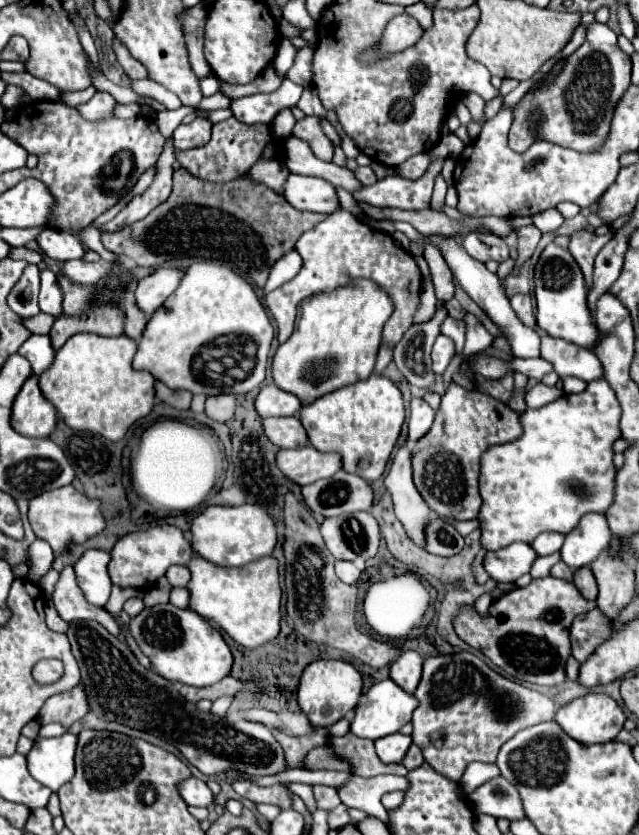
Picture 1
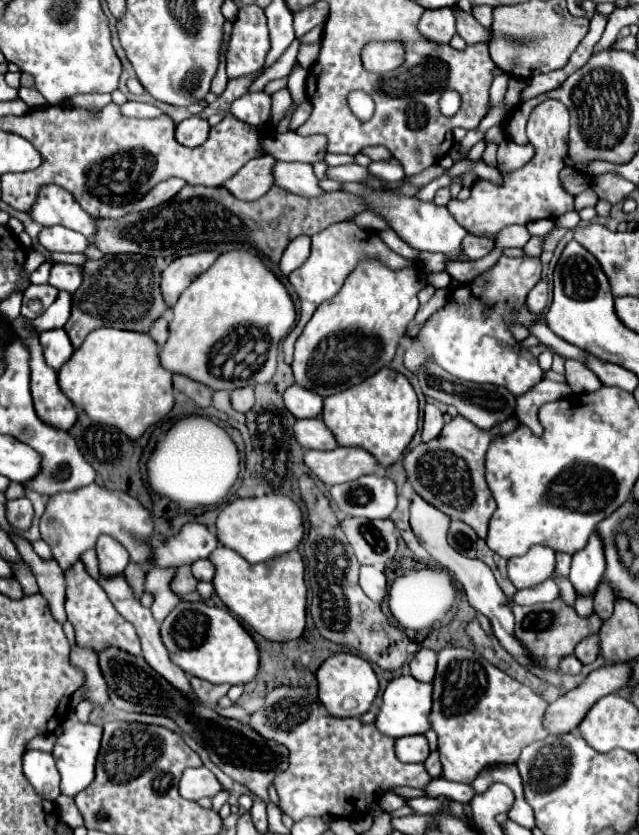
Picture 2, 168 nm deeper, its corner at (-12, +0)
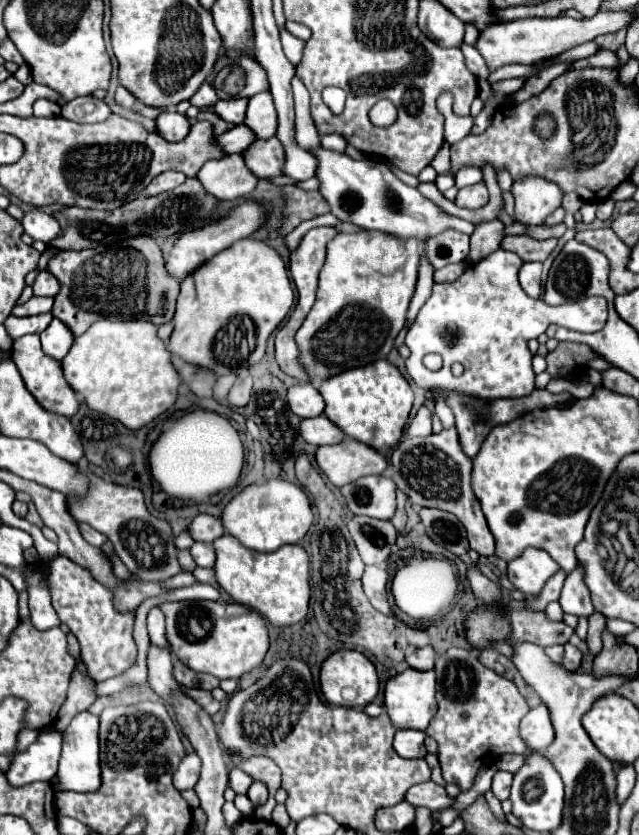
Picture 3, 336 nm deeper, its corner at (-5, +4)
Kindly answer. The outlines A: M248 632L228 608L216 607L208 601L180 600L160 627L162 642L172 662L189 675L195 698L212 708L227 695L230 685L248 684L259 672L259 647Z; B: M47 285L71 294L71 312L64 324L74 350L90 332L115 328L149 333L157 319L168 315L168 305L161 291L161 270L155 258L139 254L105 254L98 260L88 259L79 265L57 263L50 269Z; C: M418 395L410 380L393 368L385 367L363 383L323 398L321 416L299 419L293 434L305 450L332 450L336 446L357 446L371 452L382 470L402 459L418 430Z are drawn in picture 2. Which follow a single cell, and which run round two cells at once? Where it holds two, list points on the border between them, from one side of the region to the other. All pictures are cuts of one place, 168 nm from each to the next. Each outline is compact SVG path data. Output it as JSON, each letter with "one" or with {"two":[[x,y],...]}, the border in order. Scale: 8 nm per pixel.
{"A":{"two":[[189,676],[198,676],[212,683],[227,683],[229,685]]},"B":{"two":[[81,265],[82,281],[70,293]]},"C":{"two":[[321,416],[321,419],[339,445]]}}

